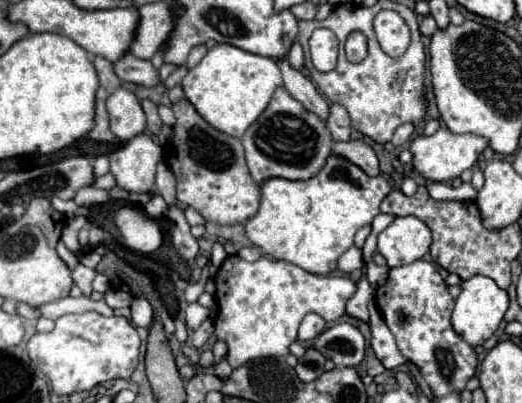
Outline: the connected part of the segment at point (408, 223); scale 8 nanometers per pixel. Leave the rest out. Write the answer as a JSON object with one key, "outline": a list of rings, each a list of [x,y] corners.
{"outline":[[[398,216],[378,234],[378,252],[390,268],[420,260],[432,244],[430,228],[416,216]]]}

